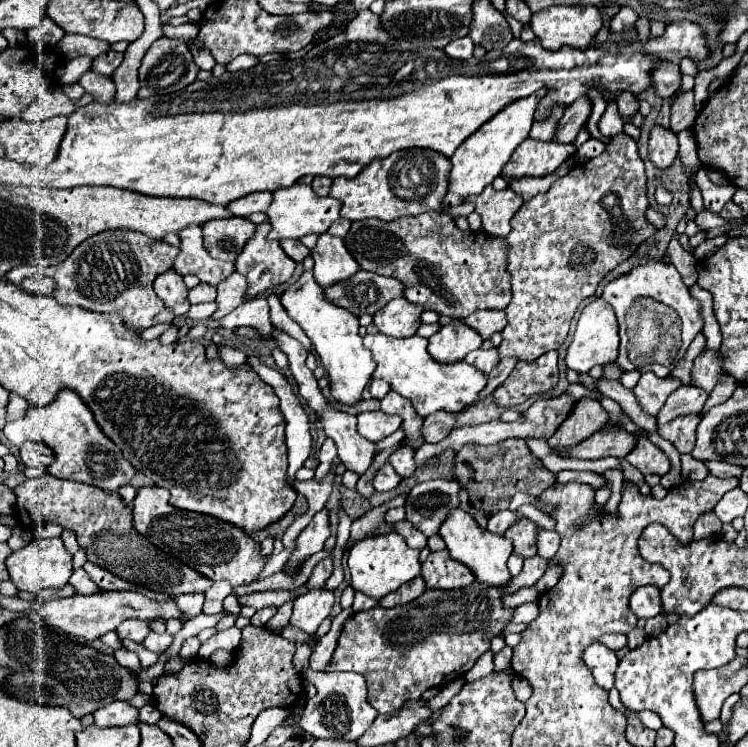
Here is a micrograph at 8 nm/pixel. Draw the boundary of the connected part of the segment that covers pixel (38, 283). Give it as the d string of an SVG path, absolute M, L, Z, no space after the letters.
M37 273L37 275L21 281L21 289L23 289L23 291L27 291L27 293L37 293L37 295L53 295L55 289L57 289L55 285L57 285L57 283L55 283L51 277L43 275L43 273Z

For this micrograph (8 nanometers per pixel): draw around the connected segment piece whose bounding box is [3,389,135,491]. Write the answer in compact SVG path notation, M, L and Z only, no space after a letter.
M61 389L47 407L29 405L25 417L9 421L3 427L3 433L13 445L21 445L25 441L47 443L57 457L57 461L47 468L48 473L59 479L71 479L107 491L117 491L135 475L133 465L123 457L121 449L101 431L91 409L85 407L85 401L81 401L81 397L71 389Z

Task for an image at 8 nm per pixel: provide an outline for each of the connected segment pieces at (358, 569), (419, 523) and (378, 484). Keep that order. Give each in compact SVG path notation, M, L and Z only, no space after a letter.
M397 533L389 535L375 535L369 539L357 541L349 549L349 559L347 559L349 571L351 571L351 585L355 591L361 591L373 599L381 599L407 581L419 577L421 573L421 563L419 563L419 551L411 549L405 539Z
M435 479L417 483L407 495L405 517L427 537L437 535L441 521L445 521L453 509L459 509L459 493L461 487L457 481Z
M385 463L377 473L375 473L375 477L373 477L373 487L375 487L375 491L393 491L397 485L399 485L399 481L401 481L401 477L397 477L397 471L389 465L389 463Z

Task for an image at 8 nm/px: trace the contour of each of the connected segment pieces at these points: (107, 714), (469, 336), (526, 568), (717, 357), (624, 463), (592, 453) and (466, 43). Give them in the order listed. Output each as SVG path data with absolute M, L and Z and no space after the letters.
M113 701L93 713L97 727L121 727L139 723L139 709L127 701Z
M457 321L451 325L443 325L439 333L431 335L427 349L437 363L447 365L447 363L463 361L465 355L473 349L479 349L481 343L483 339L475 329Z
M539 555L525 559L525 565L523 565L521 575L515 577L515 579L511 579L509 589L511 589L511 591L517 591L517 589L521 589L521 587L531 587L531 585L535 585L535 583L539 581L539 577L545 573L545 569L547 569L547 559L543 559L543 557L539 557Z
M705 349L693 363L691 385L705 389L705 393L711 393L723 375L727 375L727 373L723 369L721 351L719 349Z
M619 459L619 461L621 461L621 467L623 467L625 481L629 481L629 483L637 485L637 479L643 479L643 473L637 473L637 469L633 469L633 467L629 465L629 461L627 461L627 459Z
M607 431L595 433L581 441L581 445L573 445L567 457L577 459L603 459L603 457L625 457L635 447L635 437L627 431Z
M463 37L463 39L457 39L457 41L451 41L447 47L445 47L445 53L453 59L469 59L473 55L473 41L469 37Z

